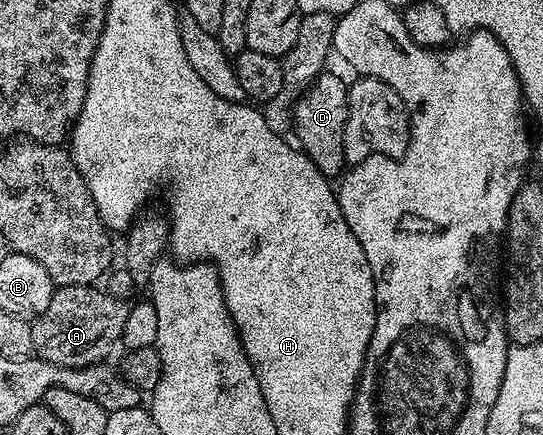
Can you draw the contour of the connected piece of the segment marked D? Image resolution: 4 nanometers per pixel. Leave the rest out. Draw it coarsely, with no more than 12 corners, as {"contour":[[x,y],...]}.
{"contour":[[317,75],[296,103],[299,150],[346,167],[349,84]]}

